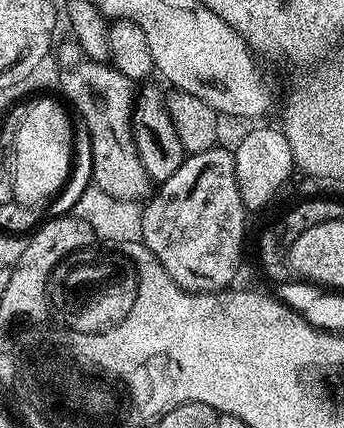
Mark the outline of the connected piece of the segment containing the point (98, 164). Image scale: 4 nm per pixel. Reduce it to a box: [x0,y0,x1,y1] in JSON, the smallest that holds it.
[58,59,152,202]

